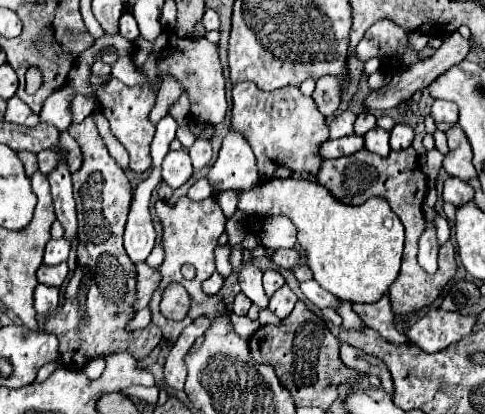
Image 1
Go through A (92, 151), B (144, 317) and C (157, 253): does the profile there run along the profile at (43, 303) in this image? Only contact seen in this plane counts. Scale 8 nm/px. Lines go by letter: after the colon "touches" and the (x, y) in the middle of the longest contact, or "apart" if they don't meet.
A: touches (52, 312)
B: apart
C: apart

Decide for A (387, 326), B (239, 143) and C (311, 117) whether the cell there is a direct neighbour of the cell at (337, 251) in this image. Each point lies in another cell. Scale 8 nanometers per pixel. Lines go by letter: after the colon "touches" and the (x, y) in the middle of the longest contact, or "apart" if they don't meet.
A: touches (370, 302)
B: touches (251, 188)
C: touches (306, 180)

